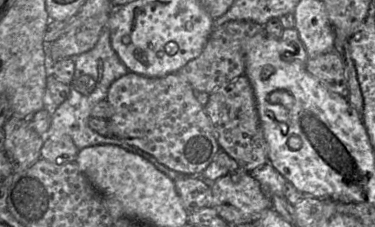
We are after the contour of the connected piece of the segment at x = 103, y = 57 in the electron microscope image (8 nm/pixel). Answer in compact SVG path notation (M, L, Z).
M107 27L102 30L95 46L91 50L74 57L73 61L75 64L75 71L73 79L69 84L69 96L63 103L55 107L54 110L50 110L52 119L51 125L45 134L46 137L60 138L63 135L68 135L72 138L74 144L79 150L99 144L116 145L148 160L150 163L154 164L160 172L167 175L173 181L178 178L189 176L166 167L151 154L141 150L140 148L131 146L118 138L102 136L89 127L88 122L91 118L91 110L94 105L102 100L106 100L110 85L116 79L129 72L111 46L110 31Z

